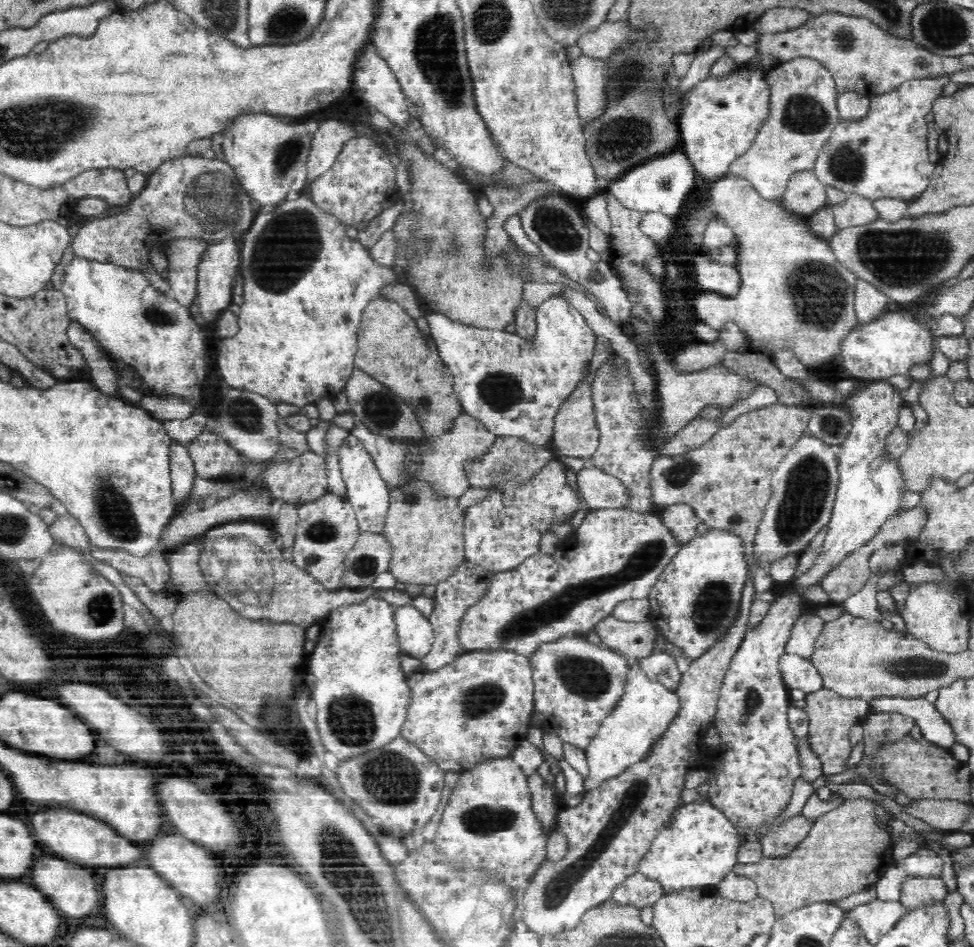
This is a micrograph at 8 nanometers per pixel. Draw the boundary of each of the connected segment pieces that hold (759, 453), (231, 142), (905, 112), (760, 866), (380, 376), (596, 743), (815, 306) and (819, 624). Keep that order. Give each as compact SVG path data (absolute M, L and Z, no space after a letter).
M778 402L770 404L761 409L742 414L730 426L720 429L709 442L706 442L700 448L696 448L696 450L673 458L666 455L658 456L649 470L649 486L652 489L653 504L667 507L678 503L686 503L696 513L700 522L704 522L711 529L729 530L739 535L747 555L748 574L752 579L754 589L760 594L778 595L782 591L782 585L770 576L769 564L760 564L754 559L753 538L765 513L765 506L771 497L773 474L807 431L811 416L810 408L800 408L799 406L790 406Z
M240 114L222 133L224 160L236 173L241 188L261 206L276 206L286 201L290 192L308 190L307 160L318 130L316 120L304 124L271 114Z
M951 74L937 78L917 79L898 86L892 92L870 96L870 110L860 121L841 121L834 127L832 136L820 149L813 171L826 186L834 186L847 194L856 193L872 200L876 198L899 198L913 200L930 184L936 164L929 159L927 145L926 114L933 102L942 96L944 86L951 82Z
M865 797L844 799L840 806L832 808L824 816L812 823L806 838L796 848L783 857L764 857L756 864L736 864L733 873L753 880L757 886L758 897L770 902L779 918L791 910L809 906L813 903L833 903L841 898L857 894L870 887L895 863L894 842L885 826L879 824L875 808L879 803Z
M383 296L374 298L364 308L357 334L358 350L353 366L369 374L374 380L381 382L400 396L404 403L412 408L425 434L440 437L440 434L448 434L452 430L455 419L464 412L453 387L453 376L441 359L434 339L418 329L415 319L398 303L385 299Z
M632 661L625 676L624 696L616 703L612 712L604 717L592 742L589 742L584 750L584 758L588 761L589 766L589 773L583 781L585 791L599 788L605 781L608 781L608 778L618 777L628 769L628 766L644 761L644 758L651 753L652 746L655 746L656 742L663 738L668 726L675 721L677 713L680 713L679 696L659 682L652 682L651 678L648 678L648 675L640 668L638 662Z
M724 175L708 184L704 190L704 202L688 220L688 242L697 250L702 244L702 236L711 221L722 221L731 228L737 241L736 267L739 270L741 285L734 297L720 296L720 300L698 296L698 306L694 310L696 319L701 319L710 328L721 331L728 321L737 324L748 338L752 351L774 358L776 352L787 349L795 353L797 360L812 372L839 357L844 338L859 324L854 310L855 290L859 279L854 272L840 264L827 239L816 237L808 228L790 230L790 212L784 209L782 197L766 200L752 188L750 181L742 177Z
M815 606L807 609L799 620L796 620L785 646L788 654L797 654L810 659L815 649L815 642L824 628L824 621L815 614Z

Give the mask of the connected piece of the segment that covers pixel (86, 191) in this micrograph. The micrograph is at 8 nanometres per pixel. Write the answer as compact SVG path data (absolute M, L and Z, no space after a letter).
M92 169L67 180L64 185L70 198L101 198L108 208L126 206L134 194L128 189L126 176L118 169Z

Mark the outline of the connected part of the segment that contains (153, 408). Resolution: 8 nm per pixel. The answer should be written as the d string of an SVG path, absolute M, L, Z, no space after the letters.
M144 394L136 406L142 407L158 421L187 420L194 414L194 406L188 400L182 400L178 395L156 397Z

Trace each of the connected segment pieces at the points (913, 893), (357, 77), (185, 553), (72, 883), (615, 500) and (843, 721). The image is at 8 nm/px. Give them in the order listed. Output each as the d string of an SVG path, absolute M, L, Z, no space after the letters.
M916 876L908 878L900 886L900 892L899 902L909 910L944 903L949 896L948 888L941 876L925 879Z
M371 44L363 48L362 54L355 62L353 85L355 88L362 90L363 105L374 106L374 108L386 115L390 122L396 123L396 126L404 127L410 121L408 120L410 114L406 109L408 108L408 101L401 92L398 79L392 73L389 65L384 60L381 60L379 54L376 54L376 49Z
M184 542L172 550L170 557L171 576L168 578L166 588L170 592L184 594L193 593L198 589L208 589L210 594L214 594L198 568L200 547L190 544L190 542Z
M44 856L44 858L36 860L34 864L36 864L36 870L32 870L32 874L28 874L28 882L32 886L36 886L38 890L46 892L44 896L48 898L53 907L68 914L68 916L72 916L72 918L90 916L96 910L96 906L98 906L98 882L94 880L94 874L90 868L82 868L78 864L50 858L50 856Z
M587 465L577 472L579 495L589 510L622 508L628 504L630 490L618 478Z
M824 687L806 696L806 706L802 708L809 717L808 739L809 744L822 763L822 771L825 776L842 774L846 770L844 764L850 758L852 742L849 738L849 730L856 723L860 723L870 714L870 705L862 699L848 699L838 696L832 690Z

